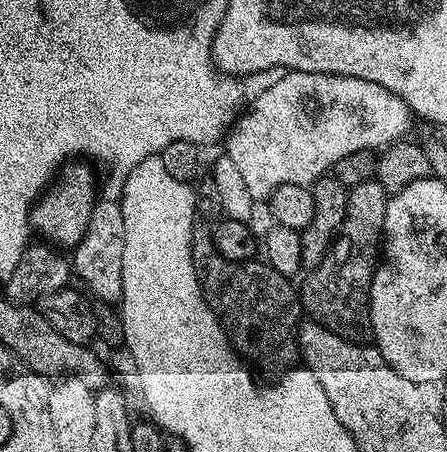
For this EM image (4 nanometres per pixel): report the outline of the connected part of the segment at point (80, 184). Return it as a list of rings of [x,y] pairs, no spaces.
[[[74,159],[58,170],[46,192],[30,211],[30,227],[39,238],[45,239],[55,247],[73,247],[82,242],[90,227],[90,217],[94,214],[96,196],[94,197],[94,173],[87,162]]]

